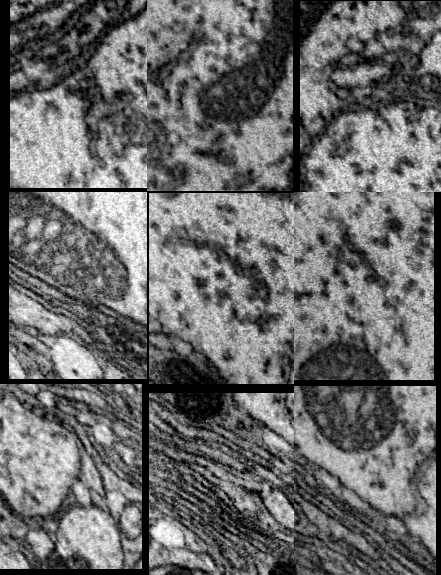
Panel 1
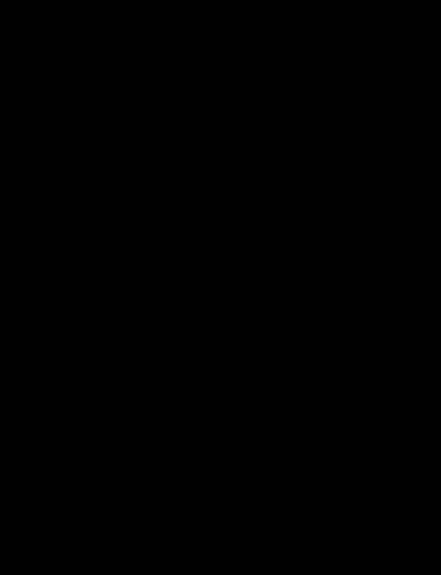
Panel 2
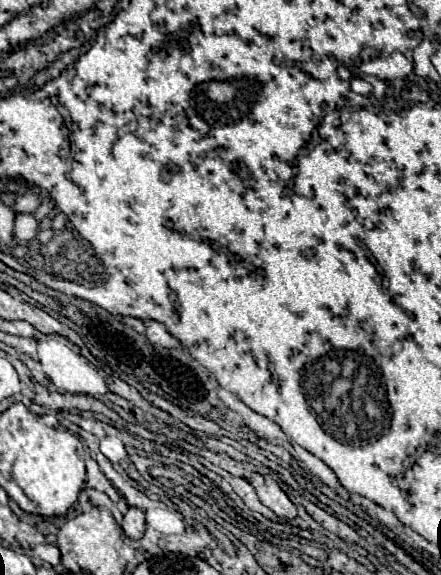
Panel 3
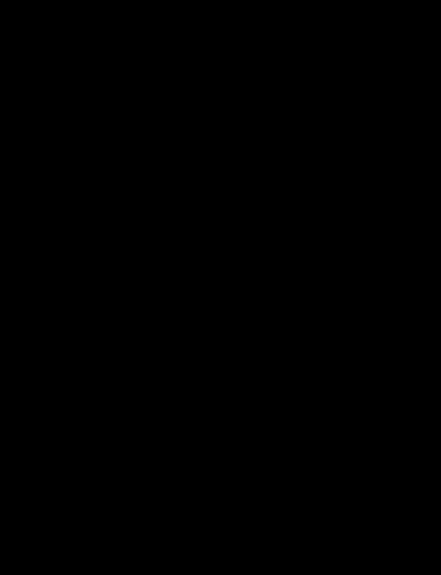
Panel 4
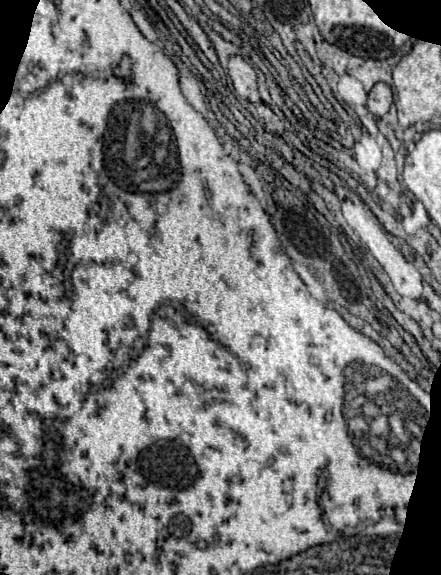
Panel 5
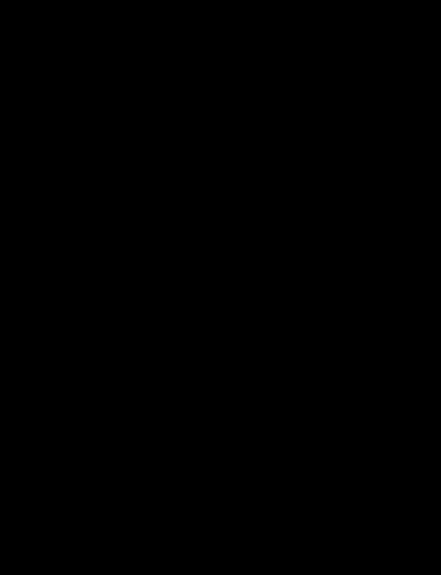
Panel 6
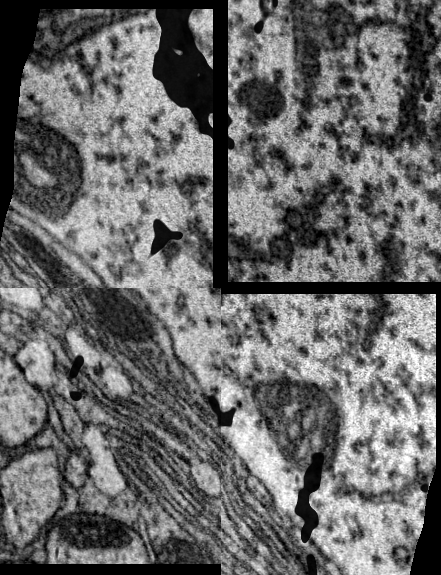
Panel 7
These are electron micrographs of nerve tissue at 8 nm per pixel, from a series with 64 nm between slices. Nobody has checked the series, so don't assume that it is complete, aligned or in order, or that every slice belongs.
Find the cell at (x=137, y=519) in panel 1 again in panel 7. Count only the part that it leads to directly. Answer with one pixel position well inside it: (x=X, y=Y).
(x=76, y=468)

